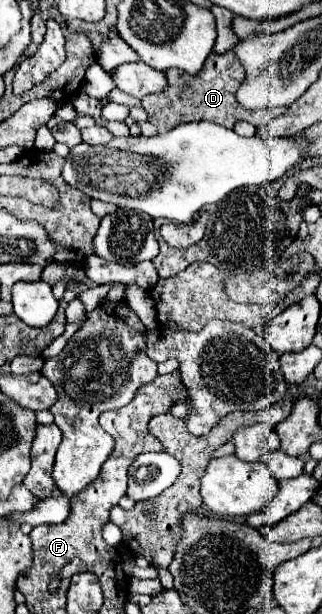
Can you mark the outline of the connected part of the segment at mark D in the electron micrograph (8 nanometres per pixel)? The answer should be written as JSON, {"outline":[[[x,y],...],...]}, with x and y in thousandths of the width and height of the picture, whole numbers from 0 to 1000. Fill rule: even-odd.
{"outline":[[[708,81],[696,88],[658,85],[609,124],[590,124],[553,111],[528,111],[528,114],[516,114],[516,127],[528,137],[516,150],[441,160],[441,173],[460,182],[460,199],[472,199],[491,208],[491,218],[516,218],[565,199],[609,199],[609,195],[640,195],[658,202],[683,202],[696,208],[727,208],[727,202],[739,195],[770,195],[789,205],[814,205],[826,199],[839,199],[845,192],[894,182],[894,173],[826,176],[826,179],[745,176],[745,169],[733,163],[733,150],[764,127],[764,114],[720,81]]]}

